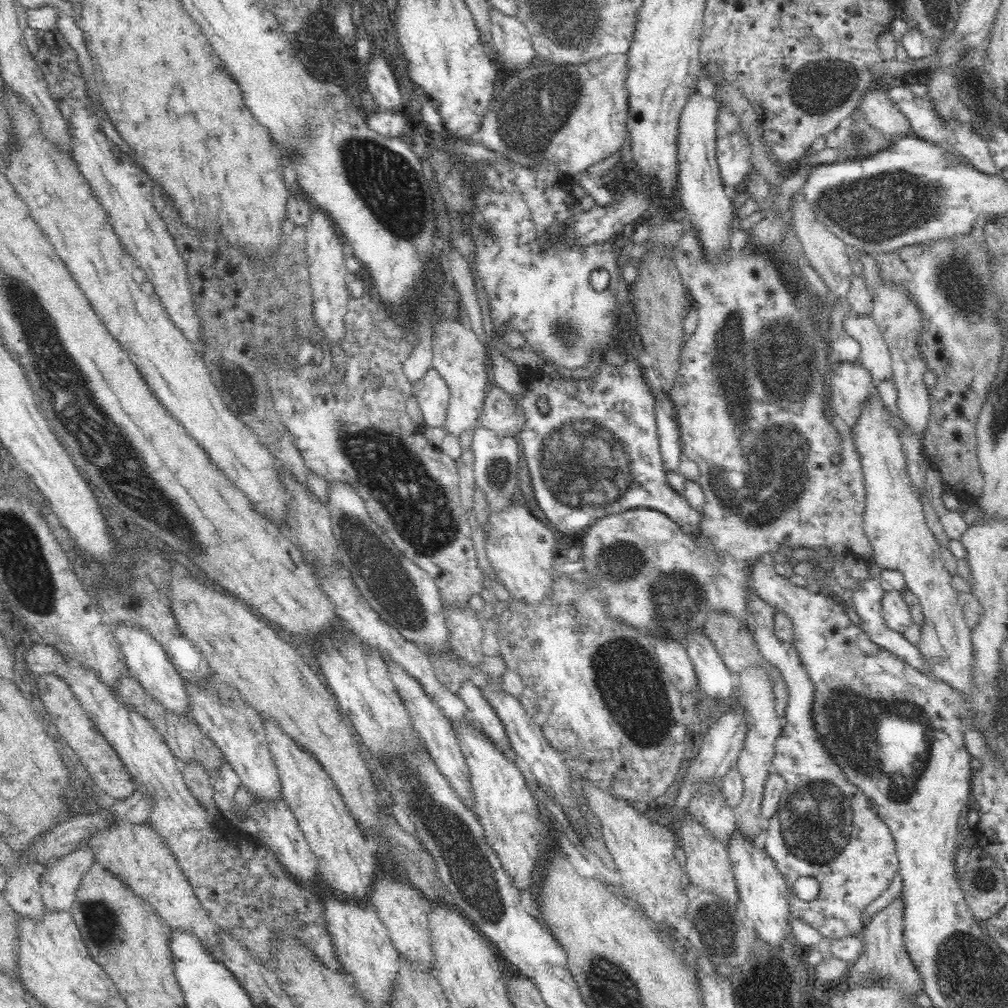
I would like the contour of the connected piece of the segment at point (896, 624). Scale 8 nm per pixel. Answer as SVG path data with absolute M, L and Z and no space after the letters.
M885 586L881 598L881 617L888 629L904 633L912 623L903 591Z

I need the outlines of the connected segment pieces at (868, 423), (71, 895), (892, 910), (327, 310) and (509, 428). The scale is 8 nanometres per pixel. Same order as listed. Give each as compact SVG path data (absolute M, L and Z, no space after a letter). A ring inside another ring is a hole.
M876 395L869 404L869 410L864 411L864 416L862 416L862 420L860 420L858 427L852 428L855 432L855 441L858 445L859 451L862 453L864 458L863 460L863 469L864 469L864 480L865 480L865 487L867 490L867 497L866 497L866 506L865 506L865 513L863 516L863 531L866 533L867 539L871 543L872 546L872 553L870 558L875 559L878 561L878 564L883 569L890 569L890 570L899 570L902 572L903 577L905 578L906 588L912 590L916 596L918 596L921 609L923 613L923 624L921 625L921 636L920 640L918 640L918 644L916 644L917 650L924 660L924 664L928 666L929 673L934 675L934 677L938 677L942 679L942 681L950 682L950 685L956 687L956 689L962 691L962 693L966 693L971 686L971 667L970 667L970 660L972 660L972 644L971 644L971 629L968 628L967 622L965 620L965 616L962 613L964 609L957 600L957 591L951 585L951 574L946 570L942 563L942 556L940 555L939 546L936 543L936 539L934 535L928 529L928 524L926 523L926 519L924 519L924 512L922 511L922 502L918 499L918 495L914 494L912 491L912 487L910 487L910 479L906 474L906 467L904 467L904 453L900 448L900 441L898 436L898 431L889 424L891 421L890 412L886 409L881 401L881 397Z
M86 841L76 844L72 852L58 858L56 862L48 862L46 870L40 876L40 893L43 904L48 908L61 908L71 910L76 898L77 888L90 865L96 860L94 853Z
M903 891L898 898L894 898L886 908L877 912L871 919L866 920L861 932L859 933L860 941L862 941L862 946L860 946L860 952L858 952L858 956L856 956L856 960L851 962L851 966L848 969L849 975L849 986L854 986L854 984L858 984L860 982L860 978L862 978L862 974L866 974L866 972L871 972L871 974L875 974L875 976L879 976L880 978L893 978L898 982L902 983L903 989L905 990L906 996L912 1000L912 1002L916 1002L916 998L923 991L924 983L922 980L922 973L912 955L908 952L907 946L905 945L905 924L904 917L906 914L906 899L904 899Z
M320 208L313 210L303 227L306 238L306 261L309 269L309 284L313 296L313 313L317 323L324 329L331 344L339 344L344 336L344 317L350 296L346 276L349 271L344 256L344 243L340 229L333 217Z
M493 386L483 402L483 416L478 424L496 431L498 436L521 438L526 427L523 403L500 386Z

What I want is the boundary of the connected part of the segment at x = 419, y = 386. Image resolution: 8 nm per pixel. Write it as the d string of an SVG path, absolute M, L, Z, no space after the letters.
M430 365L427 372L414 385L415 396L424 415L424 427L445 429L451 397L445 378Z

